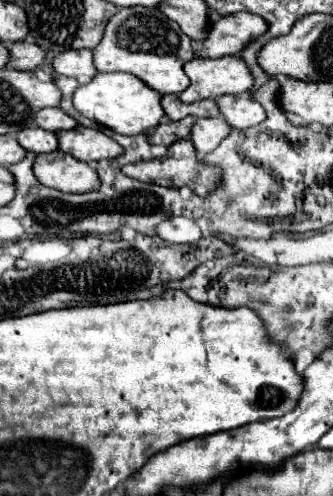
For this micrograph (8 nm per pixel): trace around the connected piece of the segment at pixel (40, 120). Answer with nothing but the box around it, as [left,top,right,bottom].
[36,108,76,132]

